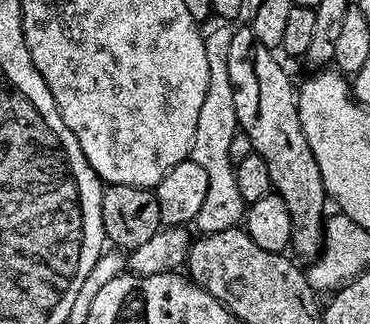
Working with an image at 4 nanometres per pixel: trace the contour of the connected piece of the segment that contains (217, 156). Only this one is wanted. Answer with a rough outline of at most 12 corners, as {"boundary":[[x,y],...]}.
{"boundary":[[234,30],[205,35],[208,92],[189,161],[208,172],[205,236],[238,226],[244,203],[228,156],[238,117],[228,80]]}

